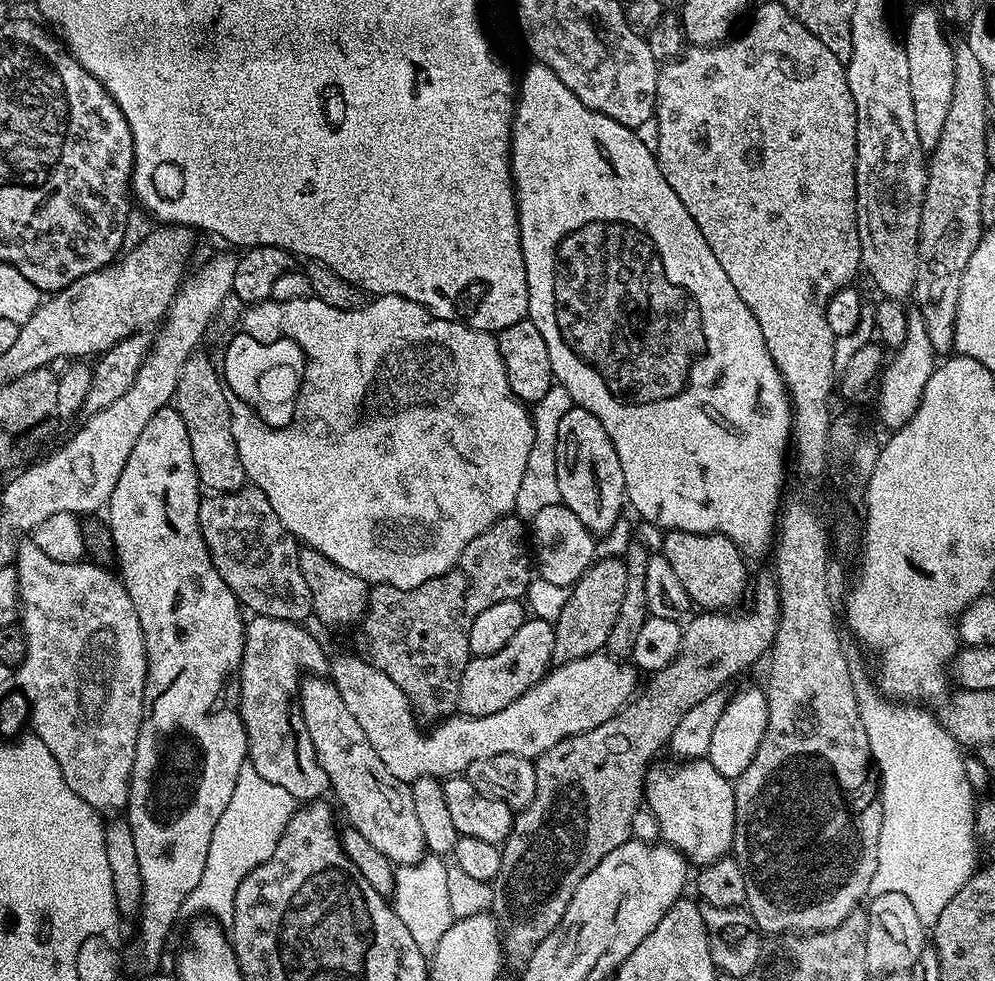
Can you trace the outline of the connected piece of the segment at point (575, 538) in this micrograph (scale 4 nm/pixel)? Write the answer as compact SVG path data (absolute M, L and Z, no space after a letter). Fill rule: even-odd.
M562 502L541 509L530 522L532 554L537 575L560 588L571 587L590 567L594 554L595 535L572 510Z

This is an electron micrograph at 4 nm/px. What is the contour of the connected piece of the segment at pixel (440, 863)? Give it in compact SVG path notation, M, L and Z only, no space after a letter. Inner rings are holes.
M434 854L425 855L418 863L403 864L396 868L392 907L413 935L418 948L427 956L435 952L442 934L449 929L454 919L450 910L450 893L447 892L448 869L447 863Z

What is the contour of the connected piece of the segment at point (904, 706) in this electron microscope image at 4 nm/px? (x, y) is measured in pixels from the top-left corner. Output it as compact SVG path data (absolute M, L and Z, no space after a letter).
M860 670L853 671L852 681L854 682L854 698L858 698L858 710L862 718L862 726L866 726L866 738L870 742L870 750L872 751L872 759L874 767L878 773L880 781L880 797L882 798L882 834L878 838L878 870L874 870L874 878L868 887L868 896L881 896L882 894L906 894L906 898L910 898L910 902L914 905L914 910L918 913L918 918L922 918L922 922L926 926L934 926L938 922L938 914L942 914L942 910L946 910L946 902L950 902L950 898L954 898L954 894L958 894L958 890L962 890L962 886L966 886L966 882L977 871L976 864L976 848L978 852L978 837L976 834L976 806L977 797L972 797L972 784L968 781L968 768L964 765L964 756L961 745L948 731L940 725L939 719L935 715L932 716L928 712L923 712L923 707L909 706L907 703L892 703L882 695L879 687Z

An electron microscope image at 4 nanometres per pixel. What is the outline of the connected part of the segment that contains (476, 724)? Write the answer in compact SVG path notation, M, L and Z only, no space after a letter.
M601 650L569 664L555 665L547 676L542 677L533 688L526 690L522 698L510 702L506 710L498 710L498 714L453 714L447 720L439 721L433 727L436 729L427 736L420 732L421 725L406 694L402 694L402 690L398 690L398 686L394 686L394 682L390 682L390 678L386 678L382 670L368 663L363 655L334 657L330 673L332 685L336 687L338 694L342 694L342 702L346 702L350 714L354 714L358 726L362 726L366 738L370 738L370 746L378 750L378 758L386 762L386 770L390 770L394 778L409 782L423 776L447 778L464 774L467 773L470 762L478 762L478 758L494 758L494 754L518 754L529 758L541 756L543 752L550 750L550 746L582 734L594 726L602 726L602 722L617 716L620 709L637 695L636 676L638 677L637 669L631 663L621 662L617 657Z

